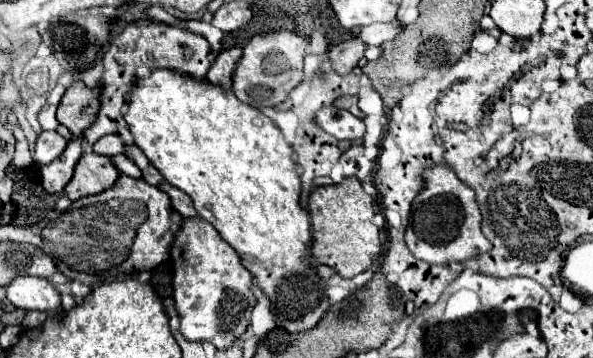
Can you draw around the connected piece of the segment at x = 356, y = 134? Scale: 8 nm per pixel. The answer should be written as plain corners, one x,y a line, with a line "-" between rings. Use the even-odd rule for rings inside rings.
328,106
318,110
316,114
316,124
332,134
336,140
358,140
364,136
364,122
350,114
348,110
340,110
336,106

